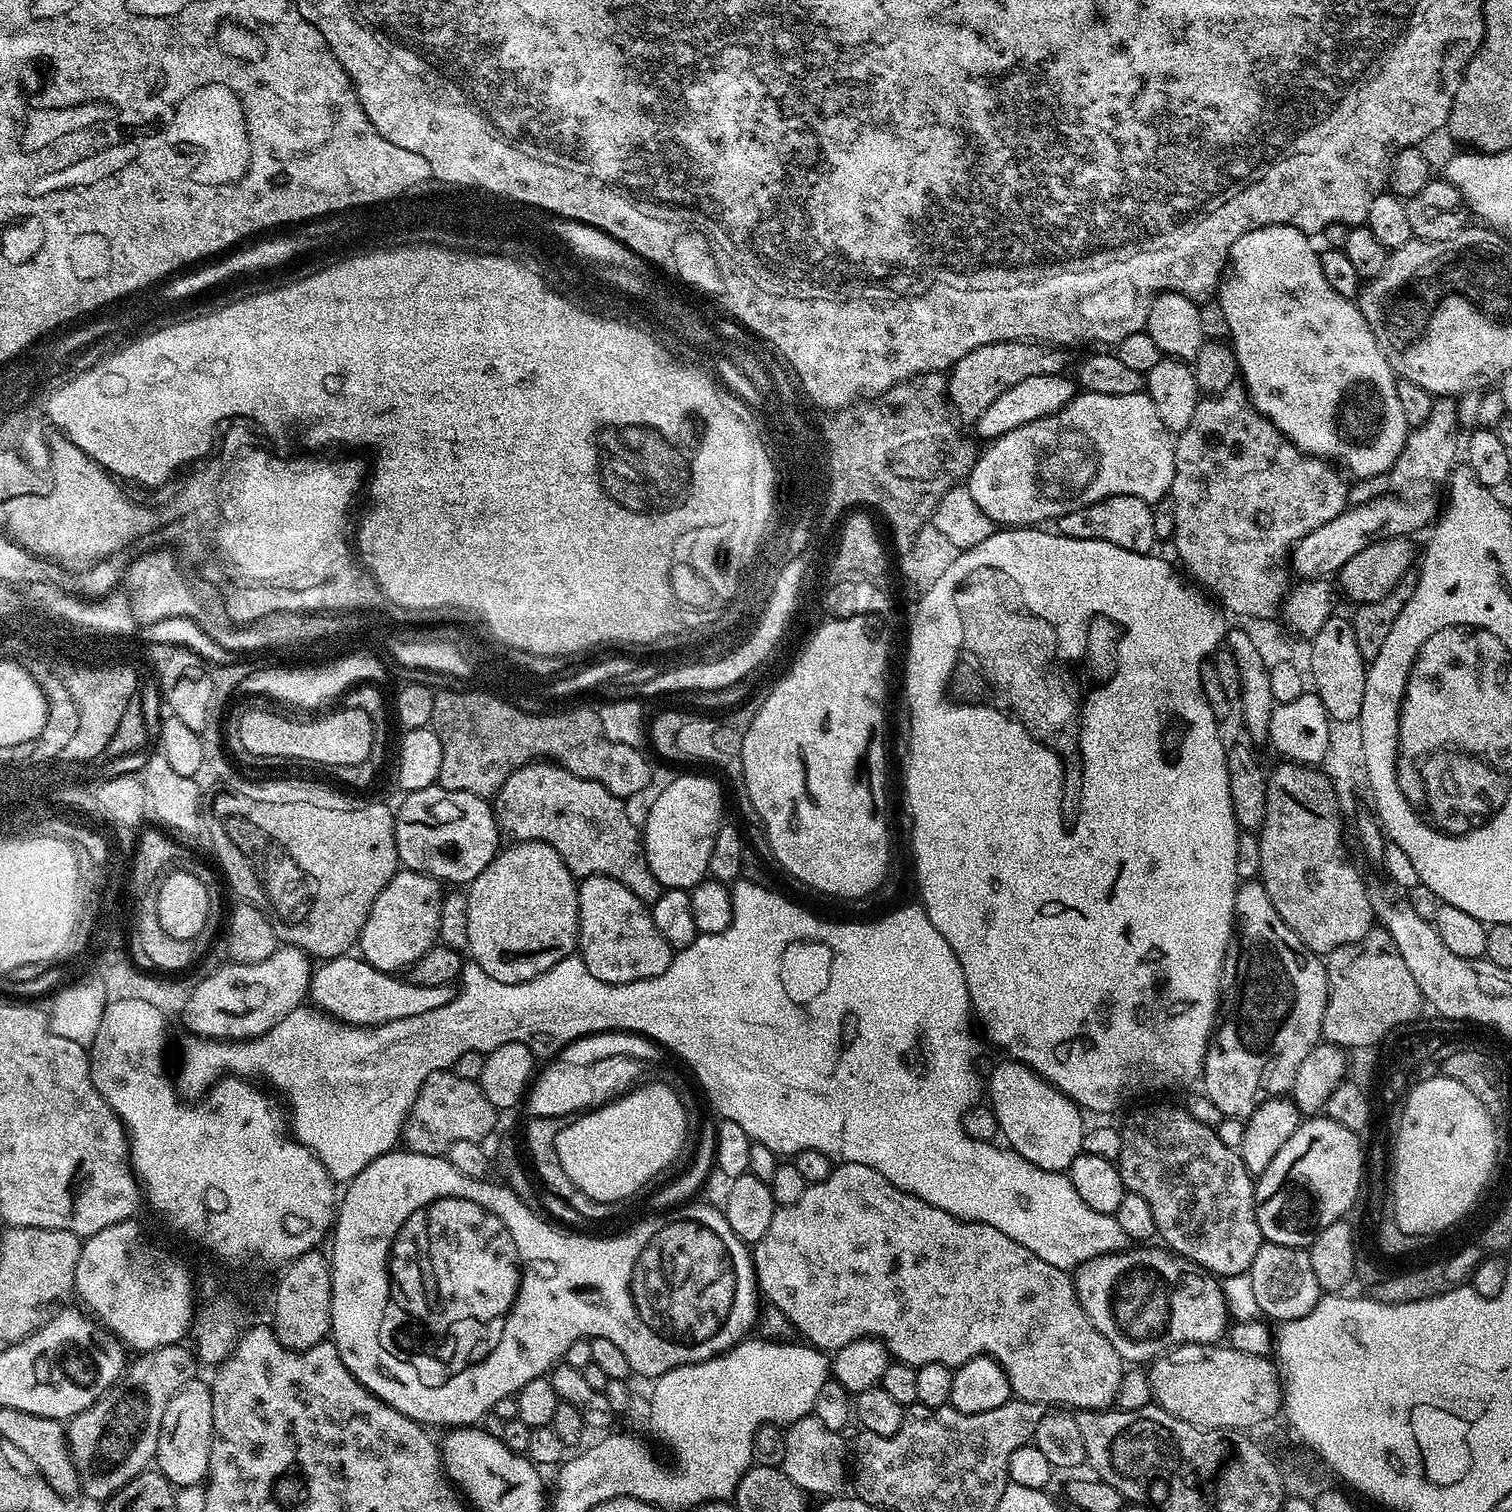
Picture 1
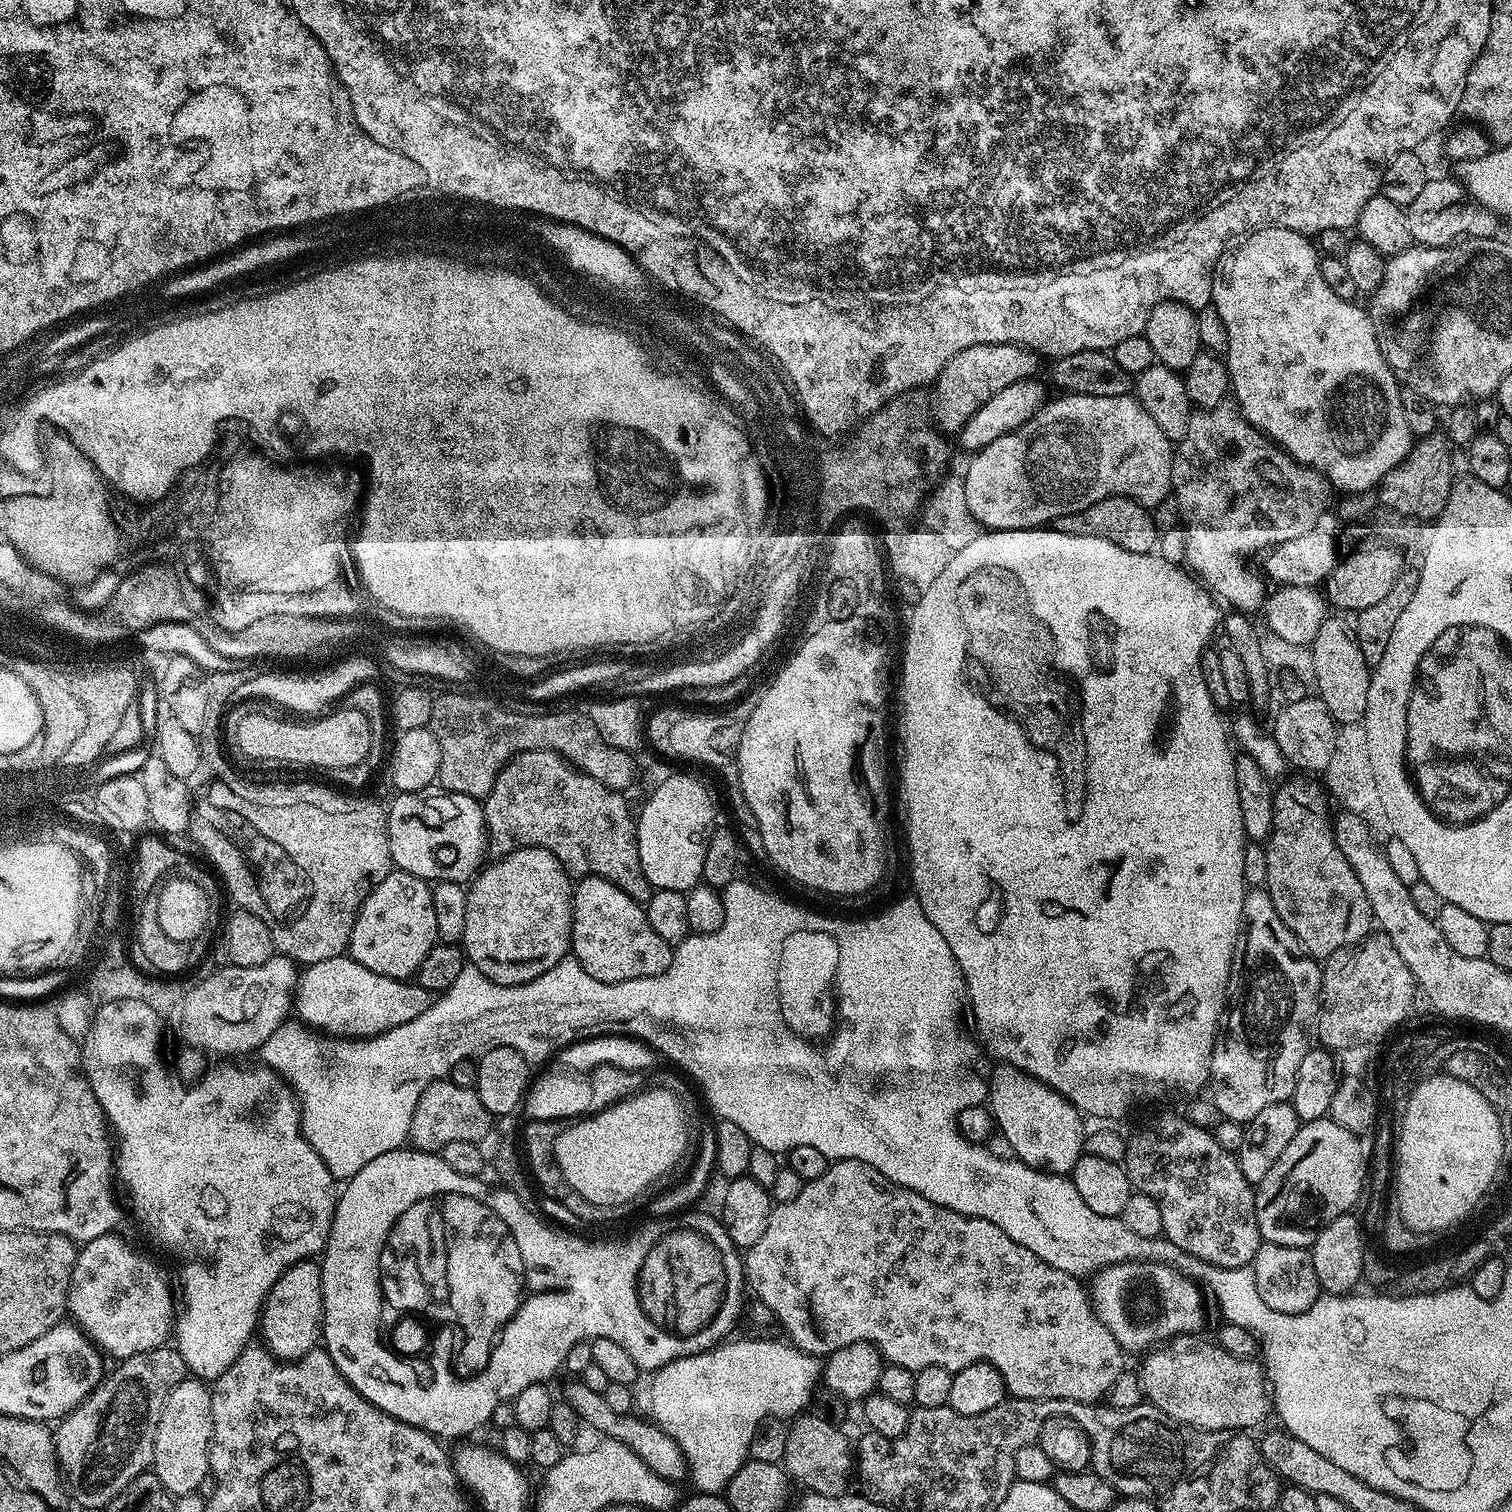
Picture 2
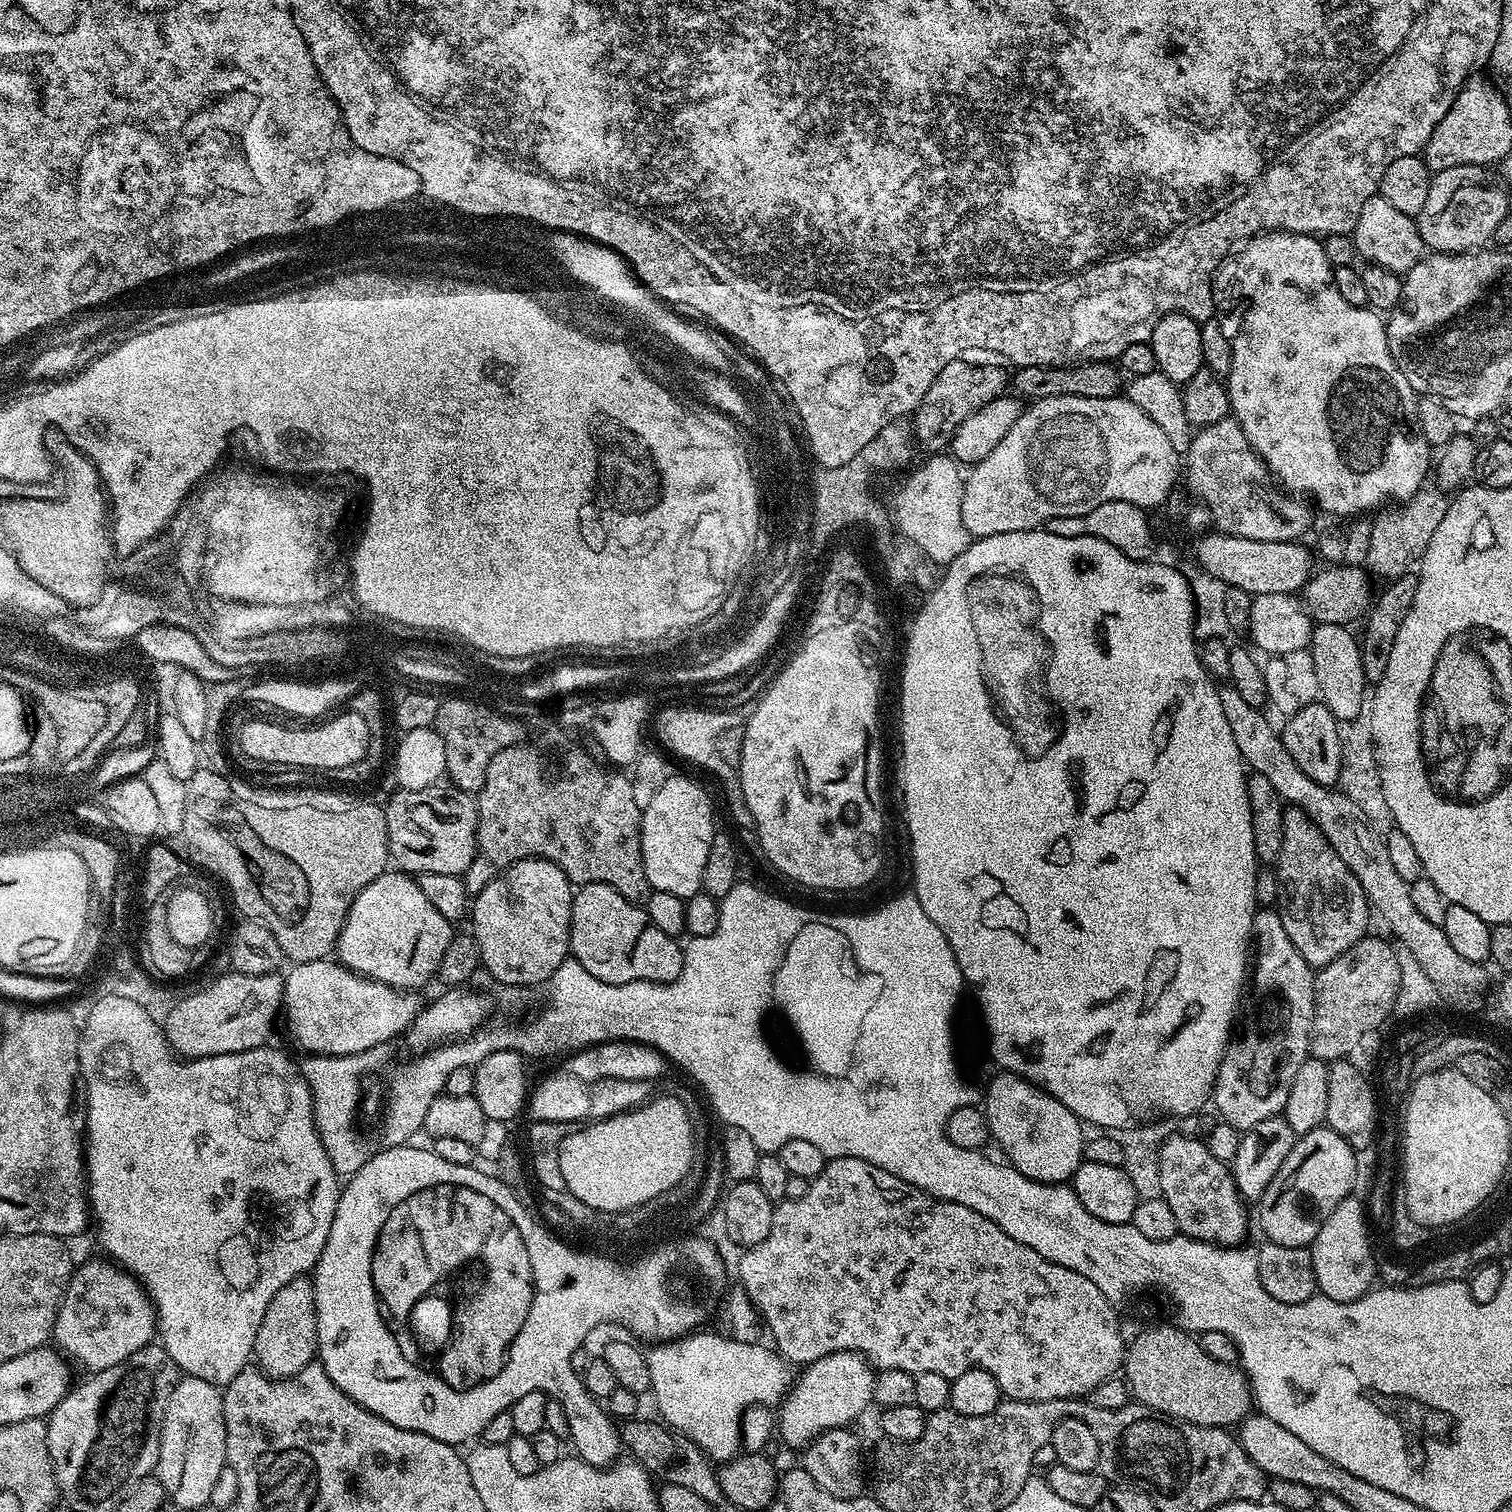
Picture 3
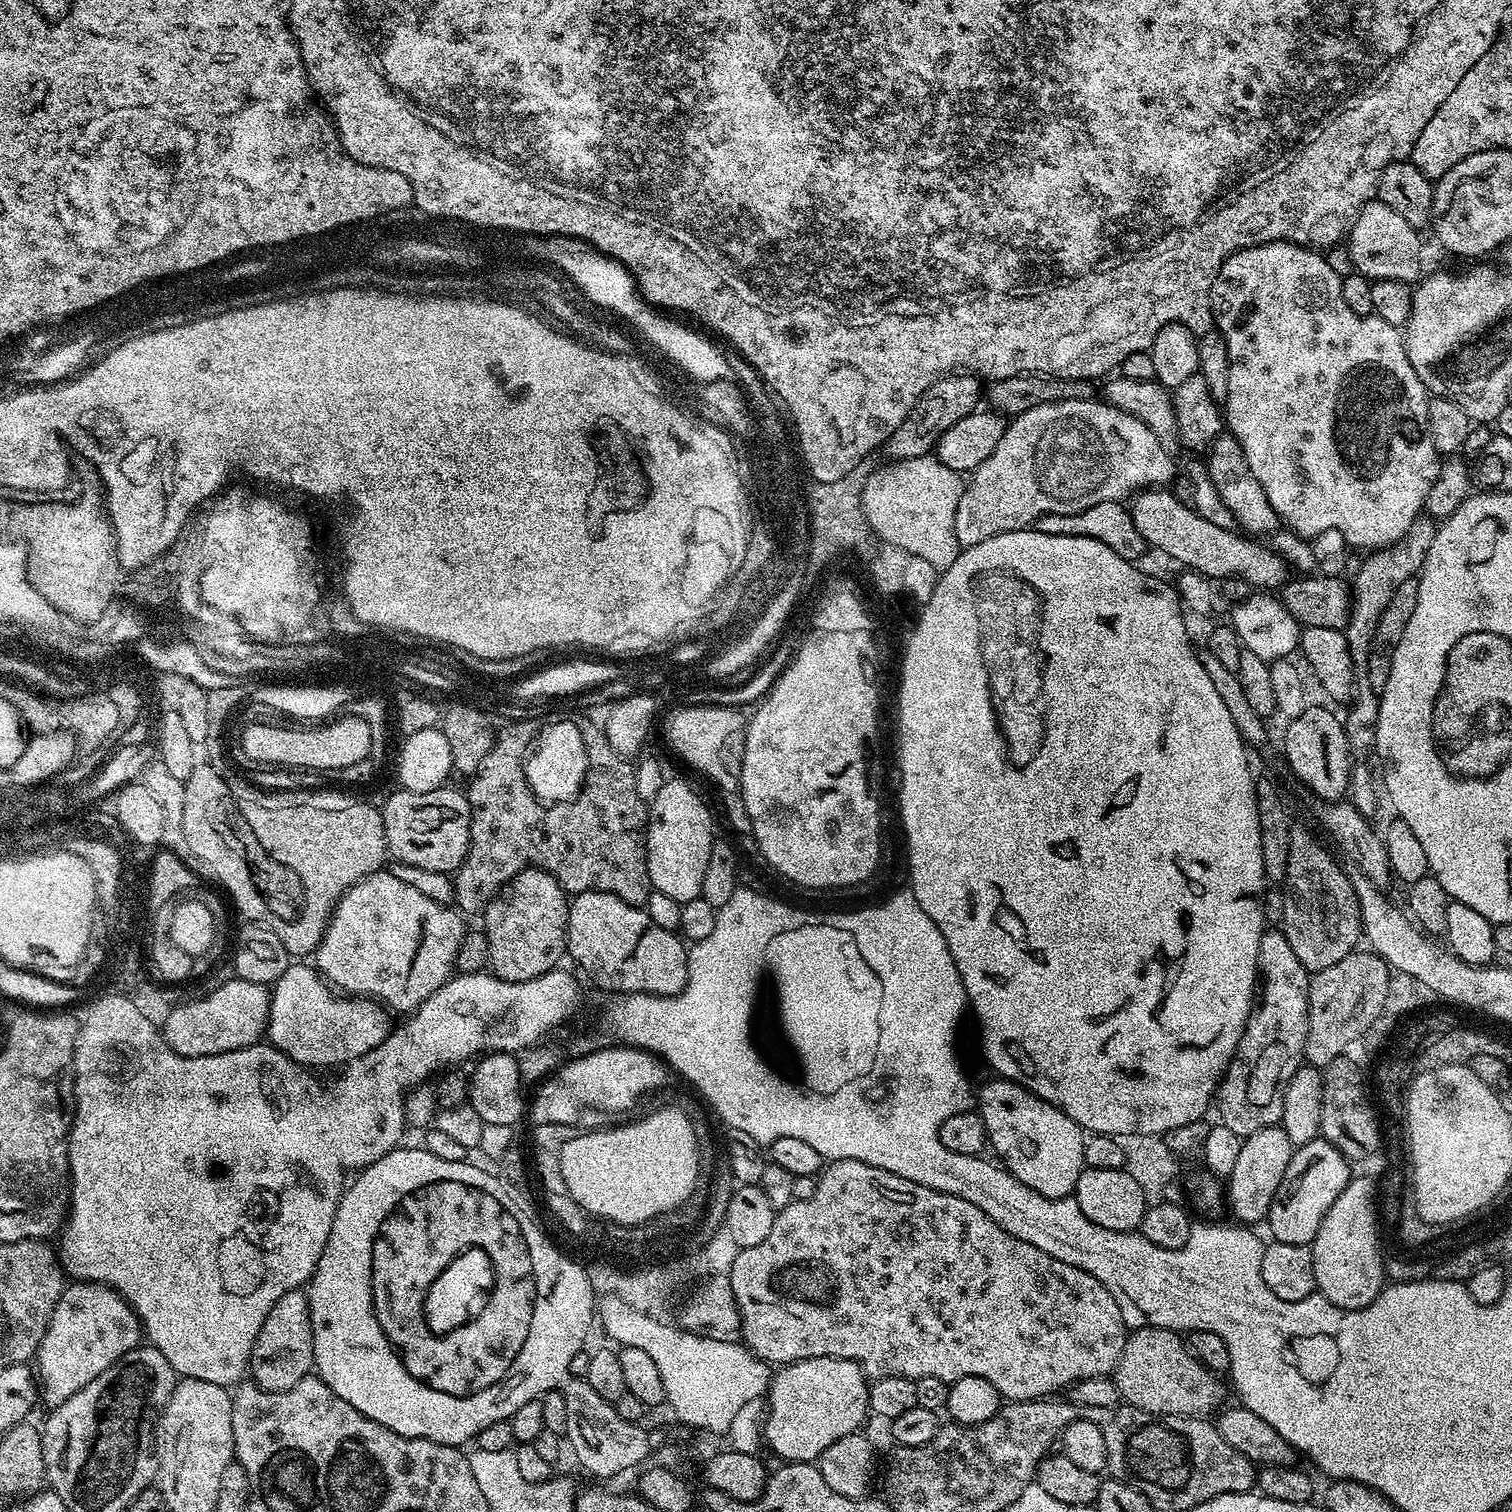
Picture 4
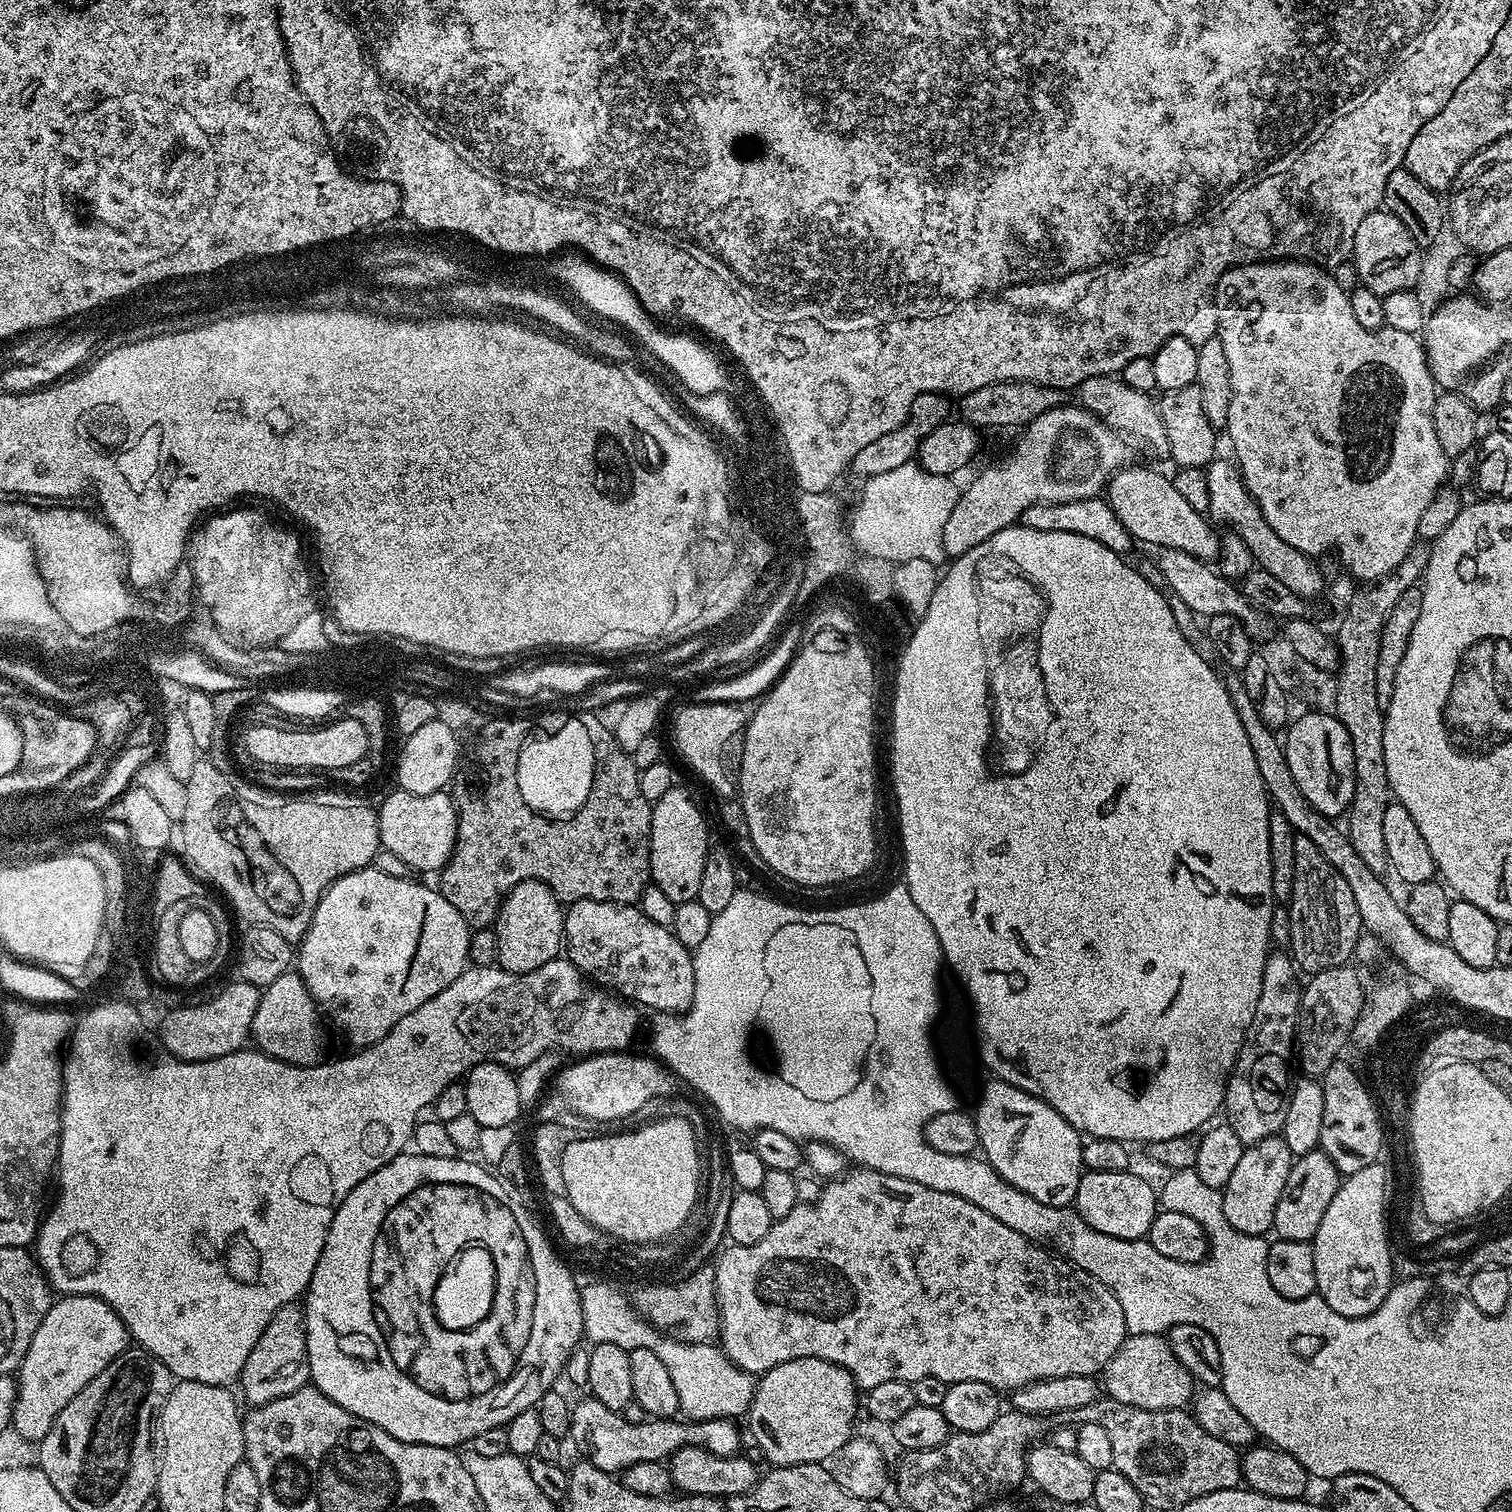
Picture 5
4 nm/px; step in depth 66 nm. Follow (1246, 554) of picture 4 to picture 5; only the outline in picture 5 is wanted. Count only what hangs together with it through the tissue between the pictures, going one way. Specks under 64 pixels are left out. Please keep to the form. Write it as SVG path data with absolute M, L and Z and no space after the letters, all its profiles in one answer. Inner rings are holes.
M1125 466L1109 480L1106 499L1114 514L1118 514L1118 522L1126 526L1133 541L1153 544L1153 549L1156 550L1182 550L1205 562L1217 559L1220 551L1220 536L1215 532L1217 529L1209 523L1205 513L1194 510L1194 506L1190 506L1190 502L1186 502L1186 498L1174 490L1167 475L1164 477L1152 468Z

